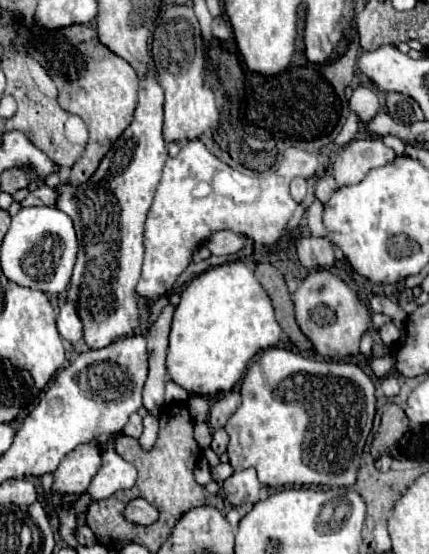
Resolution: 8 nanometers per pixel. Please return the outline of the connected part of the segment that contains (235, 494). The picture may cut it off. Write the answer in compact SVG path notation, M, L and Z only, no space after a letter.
M253 468L233 472L233 476L227 478L223 484L225 498L235 508L249 508L255 502L259 502L259 488L261 484Z

